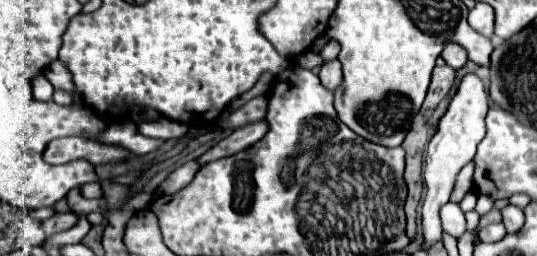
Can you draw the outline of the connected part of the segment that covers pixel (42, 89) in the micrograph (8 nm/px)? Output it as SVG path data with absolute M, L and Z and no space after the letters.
M41 73L33 79L33 97L39 101L51 101L53 95L53 85L49 83L49 79Z

